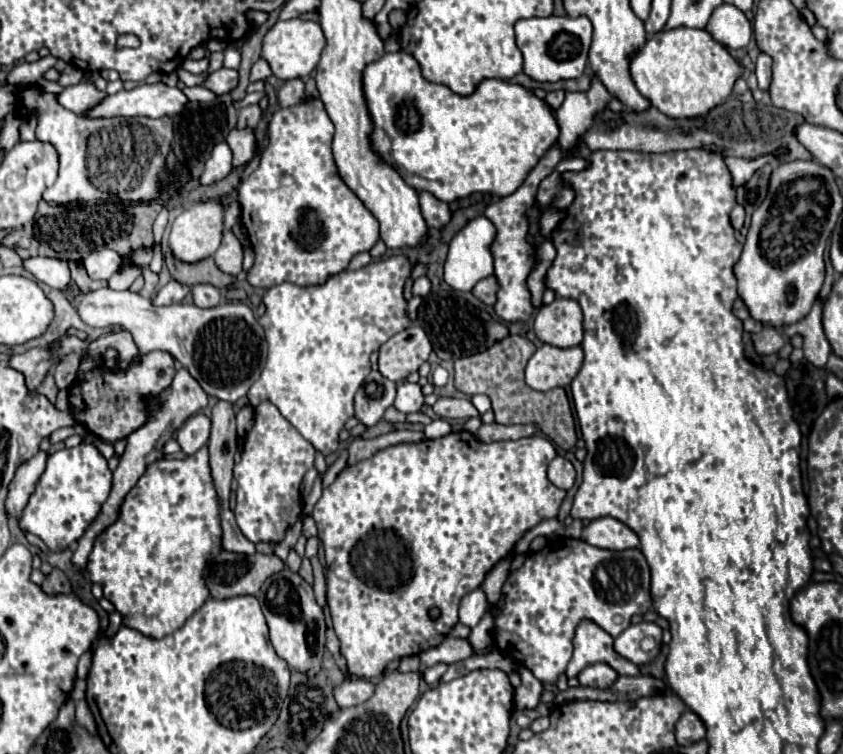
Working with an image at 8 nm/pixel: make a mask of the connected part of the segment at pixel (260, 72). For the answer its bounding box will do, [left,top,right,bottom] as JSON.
[251,59,271,81]

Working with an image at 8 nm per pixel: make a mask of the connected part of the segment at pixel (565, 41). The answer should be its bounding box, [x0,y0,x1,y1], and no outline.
[515,17,591,81]

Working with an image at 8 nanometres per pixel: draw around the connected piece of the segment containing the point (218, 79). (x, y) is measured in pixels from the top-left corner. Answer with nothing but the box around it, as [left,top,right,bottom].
[203,67,237,95]

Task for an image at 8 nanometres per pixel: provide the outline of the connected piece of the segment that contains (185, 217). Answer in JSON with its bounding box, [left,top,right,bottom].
[169,201,223,263]

